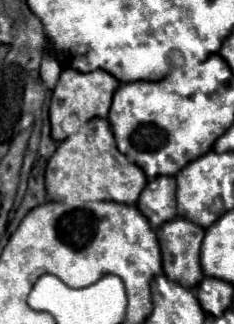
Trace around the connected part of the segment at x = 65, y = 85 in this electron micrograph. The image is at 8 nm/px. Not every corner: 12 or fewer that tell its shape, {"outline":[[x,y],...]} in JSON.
{"outline":[[62,70],[50,100],[52,138],[62,120],[106,118],[118,80],[104,70]]}

